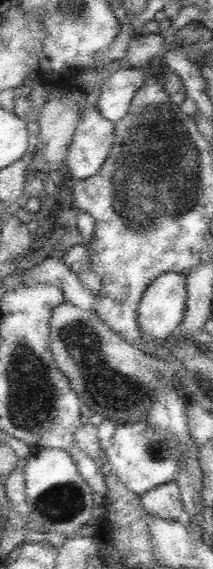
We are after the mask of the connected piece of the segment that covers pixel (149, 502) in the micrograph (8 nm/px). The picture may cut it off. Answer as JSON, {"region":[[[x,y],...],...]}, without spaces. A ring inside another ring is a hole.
{"region":[[[174,480],[143,494],[141,503],[149,515],[166,520],[177,520],[184,511],[181,494]]]}

